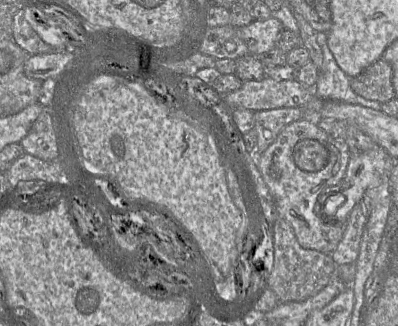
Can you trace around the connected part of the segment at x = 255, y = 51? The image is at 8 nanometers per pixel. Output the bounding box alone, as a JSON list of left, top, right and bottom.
[236,16,284,56]

